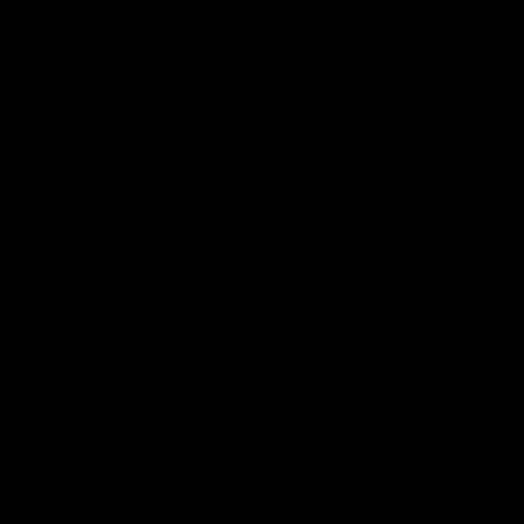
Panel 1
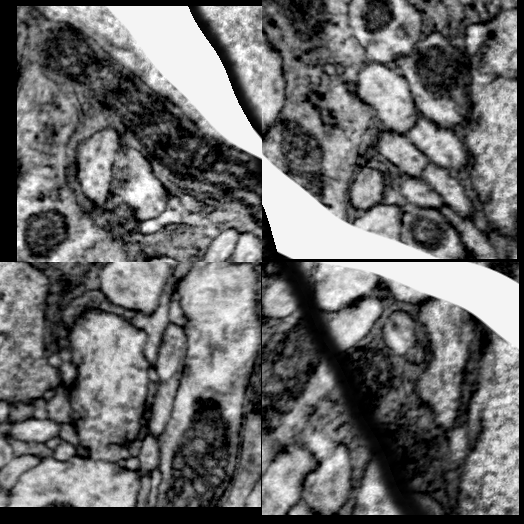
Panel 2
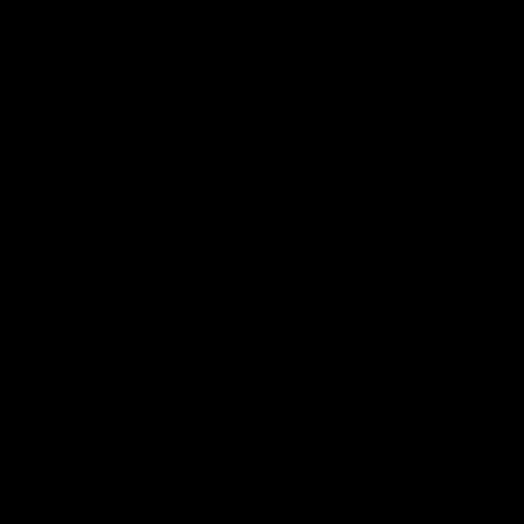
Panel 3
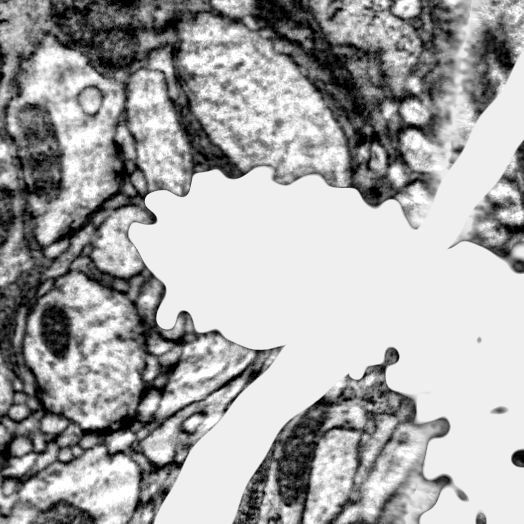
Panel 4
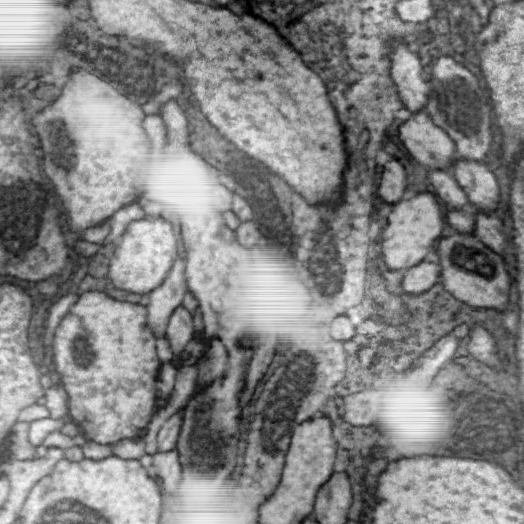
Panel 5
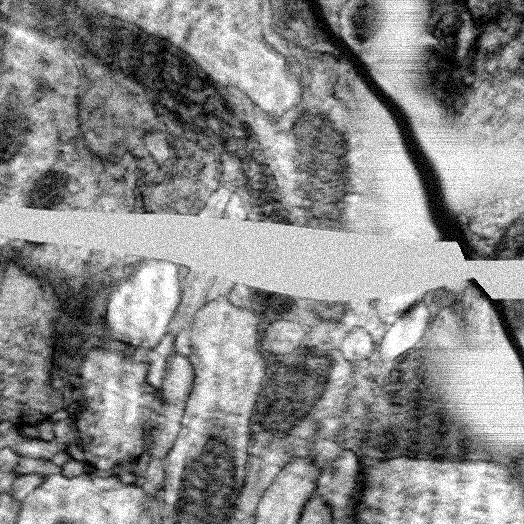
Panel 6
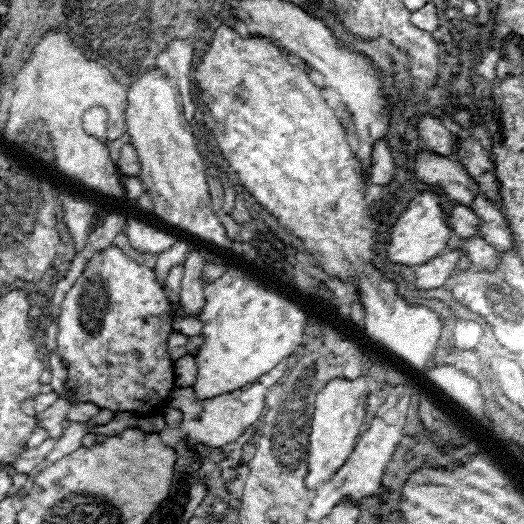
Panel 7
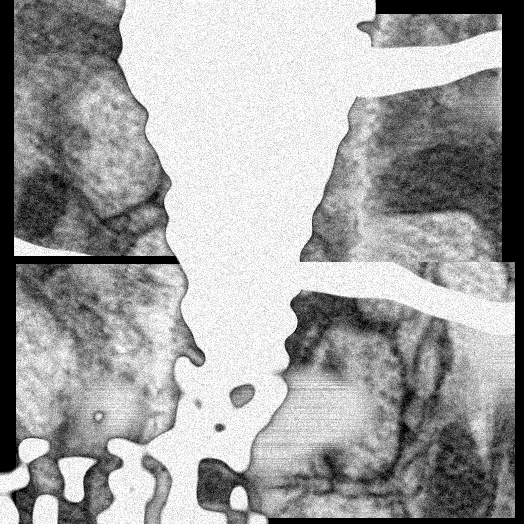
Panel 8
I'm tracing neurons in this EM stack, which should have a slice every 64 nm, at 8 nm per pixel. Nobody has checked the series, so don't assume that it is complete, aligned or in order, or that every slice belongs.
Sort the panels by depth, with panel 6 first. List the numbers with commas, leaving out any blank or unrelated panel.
6, 2, 8, 5, 4, 7

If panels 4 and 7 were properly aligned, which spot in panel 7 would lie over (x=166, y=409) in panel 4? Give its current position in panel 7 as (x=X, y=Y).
(x=199, y=394)

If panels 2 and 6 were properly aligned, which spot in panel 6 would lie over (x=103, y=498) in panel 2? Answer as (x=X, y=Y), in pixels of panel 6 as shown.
(x=112, y=512)

